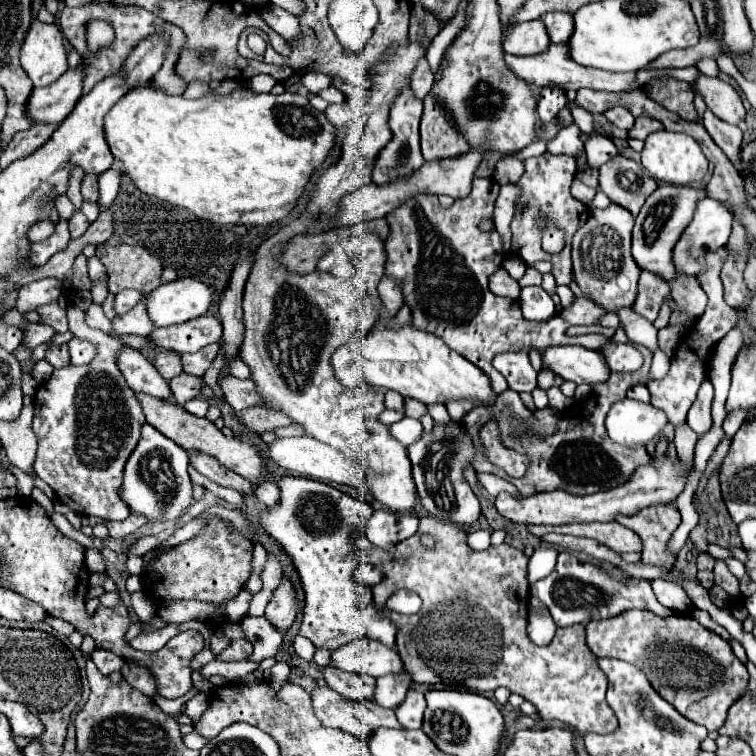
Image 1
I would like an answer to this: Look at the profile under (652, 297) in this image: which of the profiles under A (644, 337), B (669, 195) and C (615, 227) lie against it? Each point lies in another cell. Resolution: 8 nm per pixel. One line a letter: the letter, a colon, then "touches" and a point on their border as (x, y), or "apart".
A: touches (641, 314)
B: touches (656, 274)
C: touches (636, 288)

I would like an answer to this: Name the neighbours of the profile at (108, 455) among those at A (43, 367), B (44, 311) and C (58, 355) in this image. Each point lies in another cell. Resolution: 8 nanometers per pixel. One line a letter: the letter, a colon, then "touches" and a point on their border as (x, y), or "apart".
A: touches (47, 378)
B: touches (67, 319)
C: touches (63, 367)

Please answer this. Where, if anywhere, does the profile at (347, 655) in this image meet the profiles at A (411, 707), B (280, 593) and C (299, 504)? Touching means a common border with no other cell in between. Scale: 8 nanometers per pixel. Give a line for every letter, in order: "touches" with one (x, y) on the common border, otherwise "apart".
A: apart
B: apart
C: touches (366, 638)

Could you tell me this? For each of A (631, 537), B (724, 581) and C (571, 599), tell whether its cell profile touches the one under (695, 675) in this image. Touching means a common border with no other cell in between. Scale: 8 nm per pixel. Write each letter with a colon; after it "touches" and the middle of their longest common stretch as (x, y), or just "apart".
A: apart
B: apart
C: touches (629, 610)

